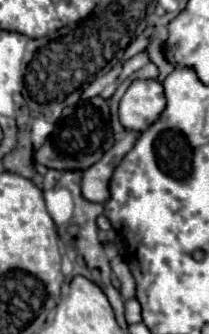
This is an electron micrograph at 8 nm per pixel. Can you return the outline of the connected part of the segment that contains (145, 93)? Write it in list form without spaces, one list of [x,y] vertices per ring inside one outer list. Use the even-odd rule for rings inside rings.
[[[136,79],[120,99],[120,123],[126,131],[148,129],[164,111],[164,89],[156,79]]]

